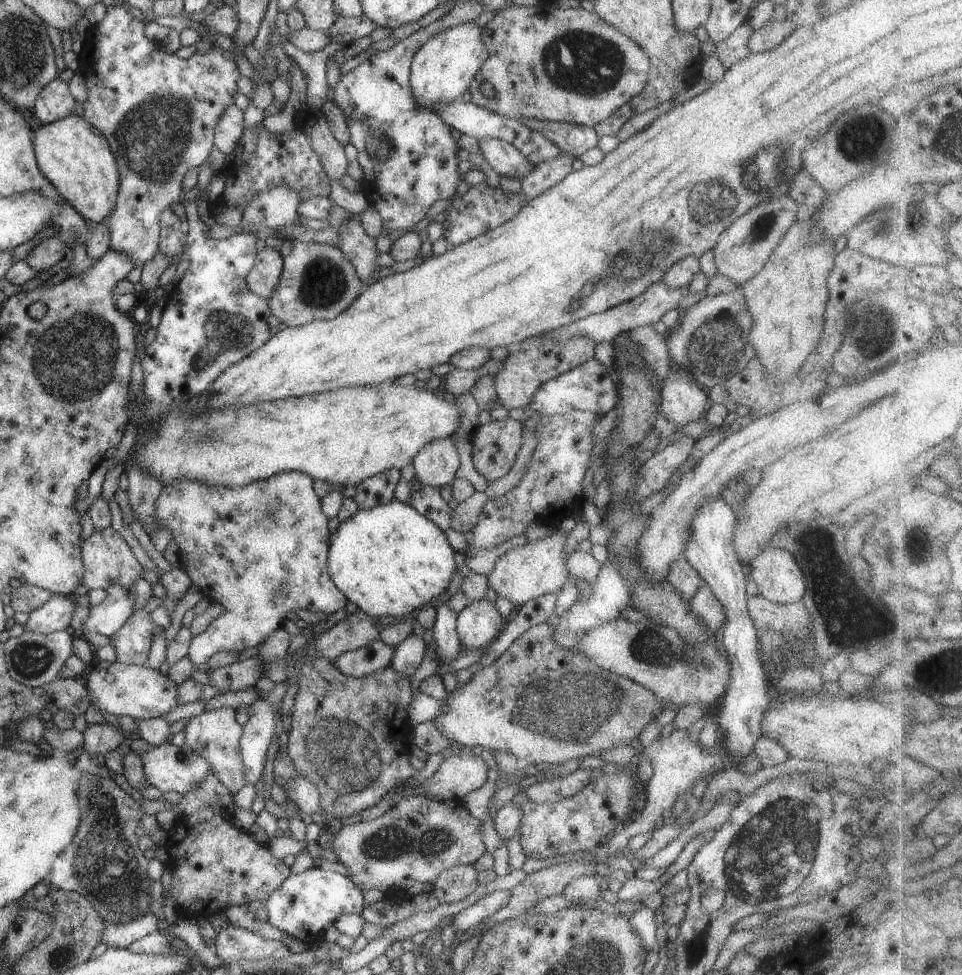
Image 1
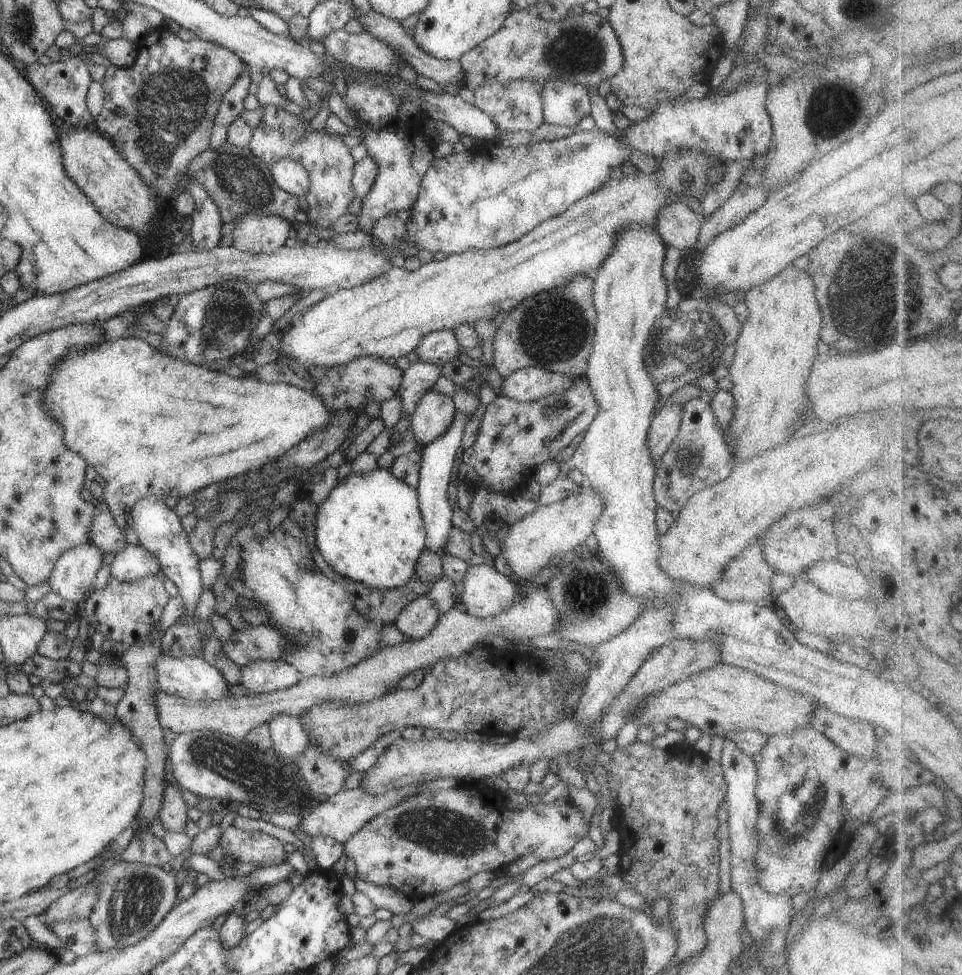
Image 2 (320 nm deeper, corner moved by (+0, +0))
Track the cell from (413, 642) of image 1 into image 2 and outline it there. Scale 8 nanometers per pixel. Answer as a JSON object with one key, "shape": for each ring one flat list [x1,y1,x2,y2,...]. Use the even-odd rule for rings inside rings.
{"shape":[[428,594,420,595,400,611,394,625,407,637,418,640,424,638,437,625,440,615]]}

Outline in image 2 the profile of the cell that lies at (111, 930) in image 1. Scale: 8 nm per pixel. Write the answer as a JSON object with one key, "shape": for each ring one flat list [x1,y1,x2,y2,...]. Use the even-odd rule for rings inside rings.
{"shape":[[64,919,63,921,53,922,48,927,60,940,63,940,62,946,75,952,78,957,95,951,93,944,96,931,89,919,81,921]]}

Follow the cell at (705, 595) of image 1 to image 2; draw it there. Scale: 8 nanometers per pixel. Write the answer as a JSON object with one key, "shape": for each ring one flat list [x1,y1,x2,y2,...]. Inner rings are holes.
{"shape":[[760,537,752,539,742,551,740,551,723,569,723,575,713,584,712,590,725,601,750,601,753,603,761,603,765,600,772,598,771,582,770,578,774,576,774,573,778,573,774,567,771,567,765,562,764,553,762,550,762,538]]}

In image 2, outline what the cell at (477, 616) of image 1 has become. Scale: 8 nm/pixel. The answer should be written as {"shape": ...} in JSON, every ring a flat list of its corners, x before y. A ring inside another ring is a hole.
{"shape":[[484,563,472,565,464,577,460,602,473,617,492,618,507,611,518,598,518,588,509,576]]}

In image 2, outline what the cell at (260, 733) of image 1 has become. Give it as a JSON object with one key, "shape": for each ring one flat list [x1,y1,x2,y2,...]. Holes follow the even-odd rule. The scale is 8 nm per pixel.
{"shape":[[284,659,277,661,251,660,241,667,241,672,241,684,250,690,250,694,254,695,285,689,300,682,299,672]]}

